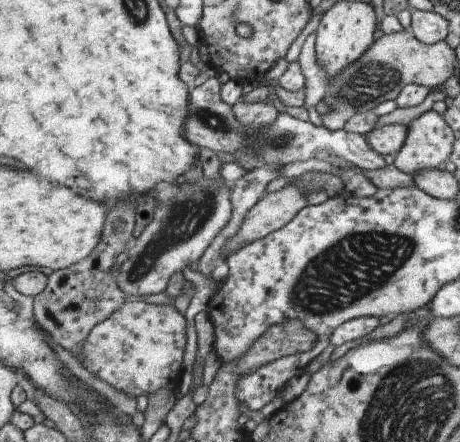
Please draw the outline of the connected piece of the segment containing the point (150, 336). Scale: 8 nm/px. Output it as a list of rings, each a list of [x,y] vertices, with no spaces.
[[[135,299],[125,301],[89,331],[77,360],[81,367],[115,391],[133,399],[139,395],[148,396],[157,389],[176,386],[185,347],[185,327],[185,317],[171,304],[149,304]]]

